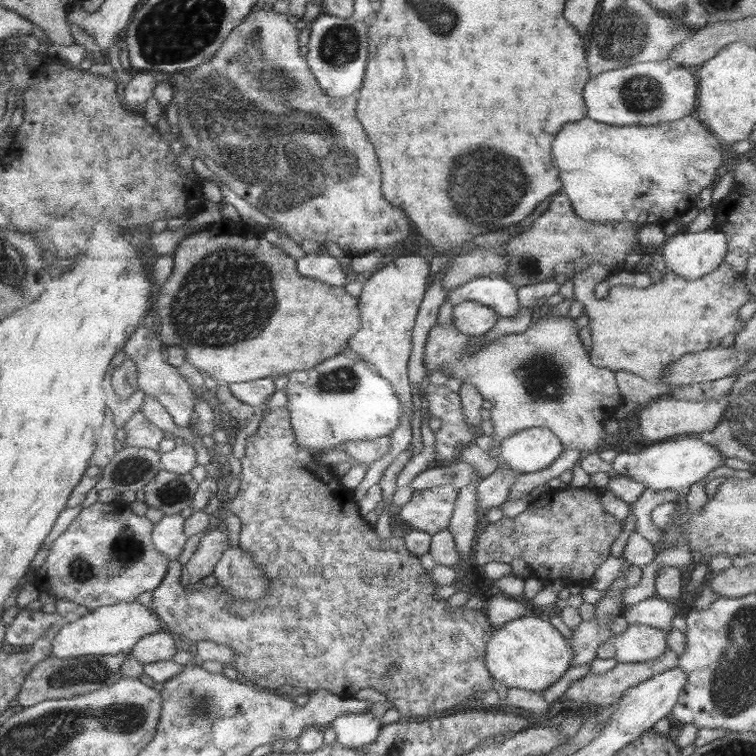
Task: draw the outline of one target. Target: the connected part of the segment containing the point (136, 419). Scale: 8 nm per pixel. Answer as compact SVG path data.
M137 410L122 428L126 432L125 446L160 450L160 442L164 440L164 431L154 426L142 411Z

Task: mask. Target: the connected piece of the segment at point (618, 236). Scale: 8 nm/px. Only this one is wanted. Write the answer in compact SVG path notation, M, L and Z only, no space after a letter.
M566 194L554 196L548 210L532 222L530 229L519 236L510 237L504 246L506 258L506 276L514 282L516 288L538 284L538 282L557 282L562 285L567 277L581 266L593 260L604 269L611 270L622 264L626 255L632 252L633 246L639 242L640 226L632 222L592 222L580 218L570 206Z

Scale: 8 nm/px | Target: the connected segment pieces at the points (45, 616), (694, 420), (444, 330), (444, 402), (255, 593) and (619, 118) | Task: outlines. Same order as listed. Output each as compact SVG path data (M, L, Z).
M38 609L21 610L14 622L5 628L5 643L30 647L35 640L44 637L52 624L63 626L67 621L59 613L46 613Z
M728 393L716 399L706 401L692 401L686 399L676 399L676 397L666 396L659 398L648 405L647 408L641 410L639 416L639 428L642 436L646 438L646 442L654 443L677 438L681 434L710 432L714 430L714 426L718 426L718 422L722 419L724 408L728 406Z
M570 316L536 317L526 330L492 340L480 346L476 352L470 352L470 341L472 336L460 332L453 322L438 324L428 334L422 362L428 372L446 367L448 378L459 378L462 384L474 385L484 400L492 403L490 419L494 432L490 435L493 438L492 450L488 451L492 457L500 458L502 439L532 427L550 429L566 449L578 450L582 455L594 453L598 446L604 444L606 436L611 437L602 430L601 423L606 420L606 416L610 416L608 412L616 412L623 402L615 371L594 366L590 362L589 353L580 341L578 326Z
M425 382L423 400L431 416L442 422L440 430L434 433L437 460L435 466L443 466L454 461L456 454L474 442L481 433L480 427L474 427L466 421L462 399L446 385Z
M238 546L230 547L224 551L223 556L213 569L214 577L218 580L216 585L224 587L224 593L238 601L254 601L260 598L266 588L266 578L258 570L258 566L251 560L248 552L242 551Z
M669 59L635 63L592 76L584 88L587 116L616 126L657 125L694 114L697 101L695 72Z

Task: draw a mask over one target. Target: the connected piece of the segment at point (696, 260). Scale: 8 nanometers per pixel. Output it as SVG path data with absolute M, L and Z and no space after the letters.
M713 227L702 232L673 234L664 242L661 255L674 274L698 280L724 262L726 249L726 234Z

